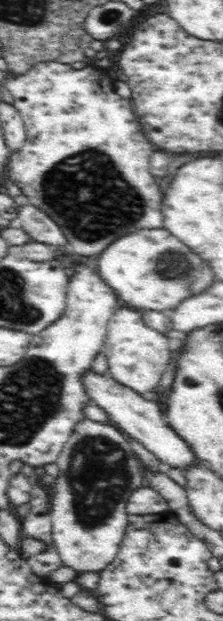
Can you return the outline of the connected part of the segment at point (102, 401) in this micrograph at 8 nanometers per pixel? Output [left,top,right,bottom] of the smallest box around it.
[80,371,197,469]

